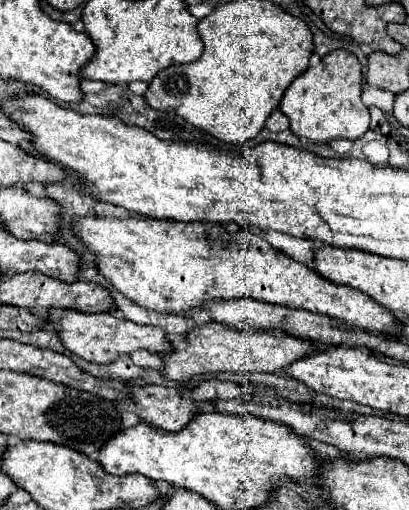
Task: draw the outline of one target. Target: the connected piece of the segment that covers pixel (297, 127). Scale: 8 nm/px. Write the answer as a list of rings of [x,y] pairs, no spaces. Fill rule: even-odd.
[[[339,49],[321,59],[319,65],[301,73],[285,91],[279,109],[287,115],[291,131],[297,137],[307,137],[315,143],[331,139],[355,141],[369,129],[369,109],[361,101],[361,65],[351,51]]]

